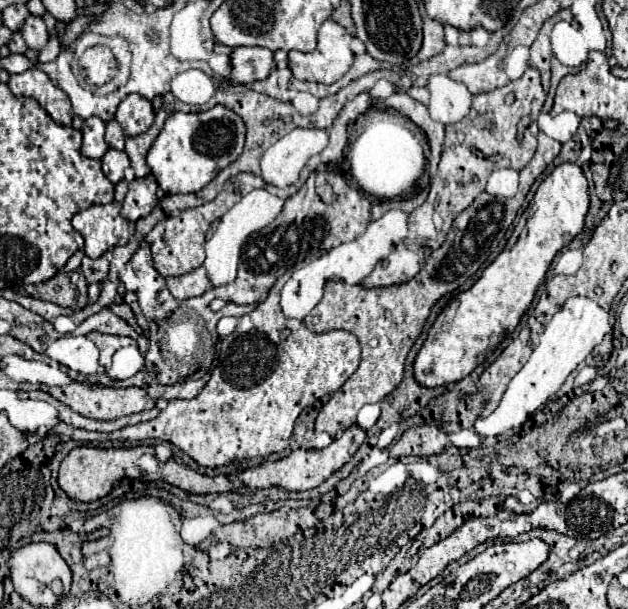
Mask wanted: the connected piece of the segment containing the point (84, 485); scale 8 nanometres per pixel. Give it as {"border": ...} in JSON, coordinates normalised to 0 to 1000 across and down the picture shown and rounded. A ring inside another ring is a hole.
{"border":[[[231,731],[209,734],[209,737],[154,737],[154,734],[119,734],[100,757],[91,777],[94,800],[110,813],[116,823],[154,823],[177,810],[183,793],[193,787],[218,787],[221,777],[215,777],[215,764],[205,757],[215,757],[215,750],[231,744]]]}

